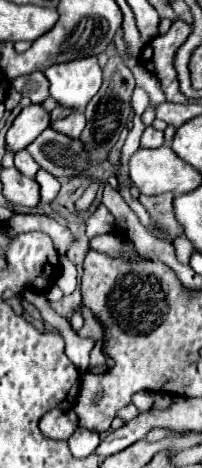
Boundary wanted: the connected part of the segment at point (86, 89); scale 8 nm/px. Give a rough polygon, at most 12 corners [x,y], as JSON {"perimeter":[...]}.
{"perimeter":[[94,56],[50,66],[50,96],[82,112],[102,84]]}

